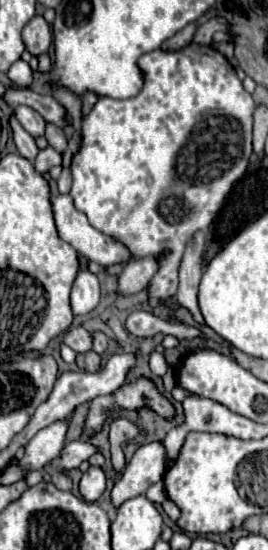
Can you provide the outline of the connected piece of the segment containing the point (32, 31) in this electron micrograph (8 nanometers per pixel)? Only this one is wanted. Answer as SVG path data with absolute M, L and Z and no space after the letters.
M34 16L22 30L22 40L26 44L26 50L32 56L40 56L44 52L48 52L50 44L52 44L52 30L48 26L48 22L42 16Z

